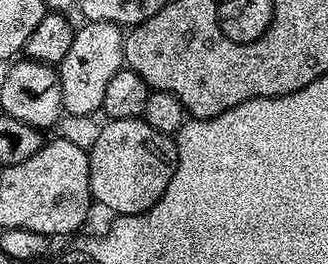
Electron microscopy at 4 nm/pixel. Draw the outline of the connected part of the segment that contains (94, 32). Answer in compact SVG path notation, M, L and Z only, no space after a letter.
M87 21L75 31L75 38L69 47L65 59L57 67L61 79L61 99L63 108L75 117L87 117L90 113L98 114L103 108L105 86L109 79L124 68L123 38L124 30L113 23Z

